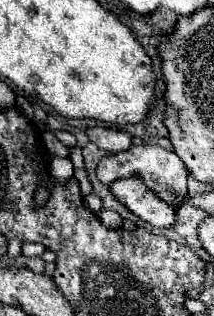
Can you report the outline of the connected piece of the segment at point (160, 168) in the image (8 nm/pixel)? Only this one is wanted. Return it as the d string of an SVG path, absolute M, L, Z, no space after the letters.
M152 144L132 146L126 152L118 152L118 154L102 158L102 162L98 164L96 174L106 184L110 184L110 182L114 182L118 178L128 178L132 174L140 174L142 182L146 182L146 186L152 192L156 192L160 198L168 200L168 204L174 204L174 196L186 196L186 192L188 192L186 190L188 170L186 170L184 162L174 152L170 152L166 148L160 148L160 146L152 146Z

